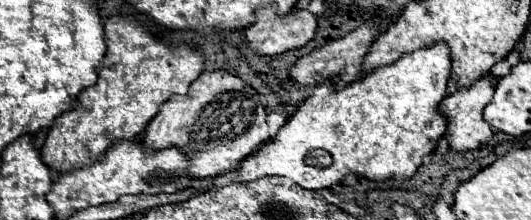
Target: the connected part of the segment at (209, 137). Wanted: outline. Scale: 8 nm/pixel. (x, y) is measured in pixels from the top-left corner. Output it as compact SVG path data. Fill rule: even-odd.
M207 70L189 86L189 92L185 96L175 94L167 102L163 102L157 116L149 122L149 126L143 134L143 142L151 150L161 150L167 146L181 148L191 158L189 172L197 178L221 176L223 172L237 170L241 160L255 154L261 146L265 146L271 140L269 126L267 126L265 118L267 118L267 112L261 102L261 96L255 92L255 88L251 88L245 80L241 80L239 76L235 76L231 72L225 72L225 70L211 70L209 72Z

